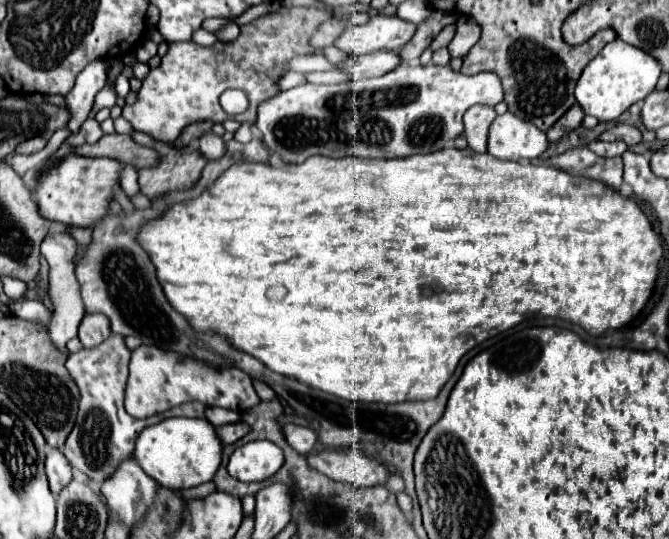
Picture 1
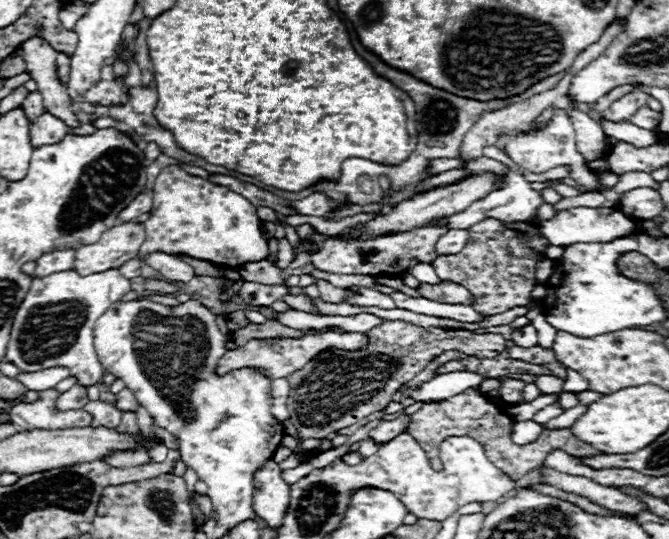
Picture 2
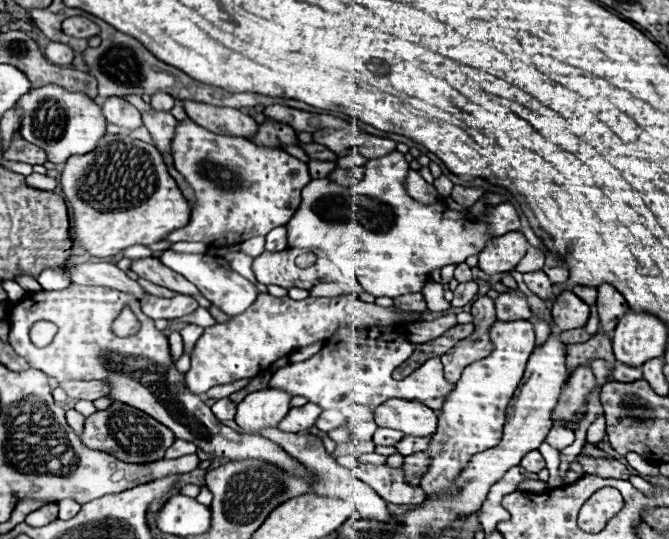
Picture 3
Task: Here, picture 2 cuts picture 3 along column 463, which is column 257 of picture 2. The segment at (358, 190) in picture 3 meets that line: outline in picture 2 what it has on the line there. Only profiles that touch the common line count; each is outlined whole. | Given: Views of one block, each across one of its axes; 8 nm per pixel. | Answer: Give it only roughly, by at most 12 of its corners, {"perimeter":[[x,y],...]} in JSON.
{"perimeter":[[180,166],[158,174],[140,260],[266,260],[256,206]]}

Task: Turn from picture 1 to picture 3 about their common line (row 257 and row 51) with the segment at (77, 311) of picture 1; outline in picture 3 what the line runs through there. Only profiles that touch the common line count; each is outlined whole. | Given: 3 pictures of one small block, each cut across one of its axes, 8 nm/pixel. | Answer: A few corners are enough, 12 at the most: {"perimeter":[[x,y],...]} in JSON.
{"perimeter":[[50,40],[44,56],[56,66],[68,66],[74,50]]}

